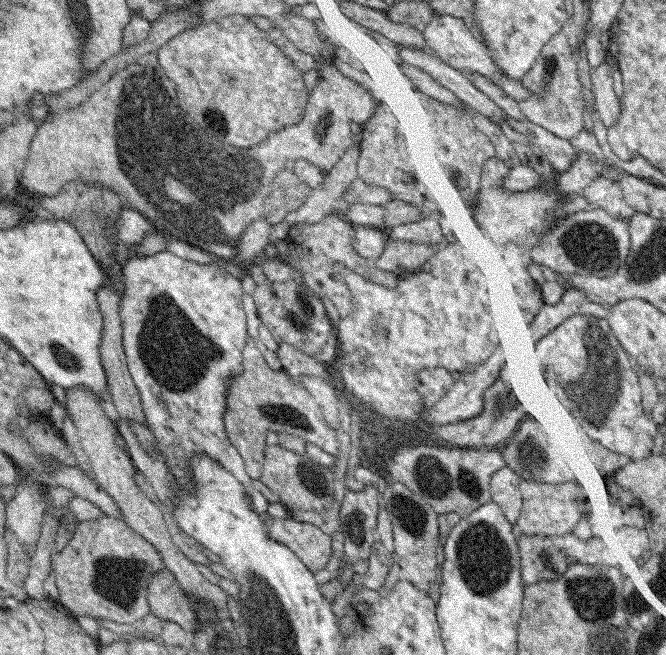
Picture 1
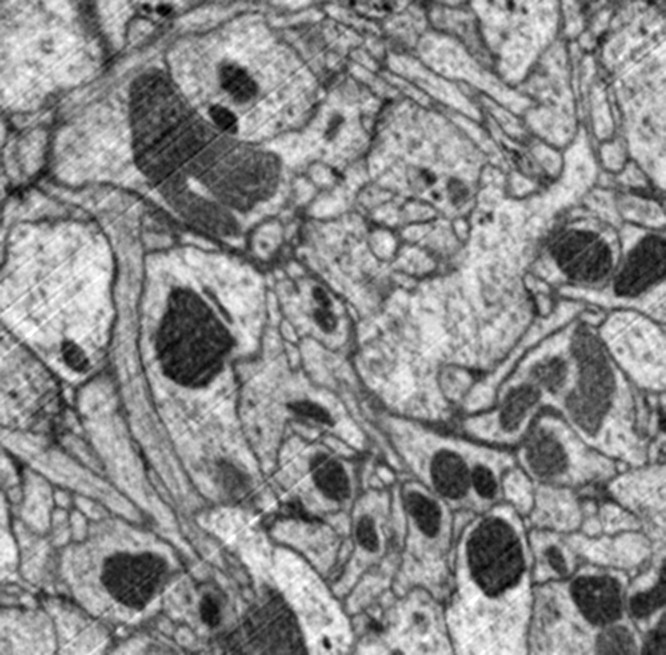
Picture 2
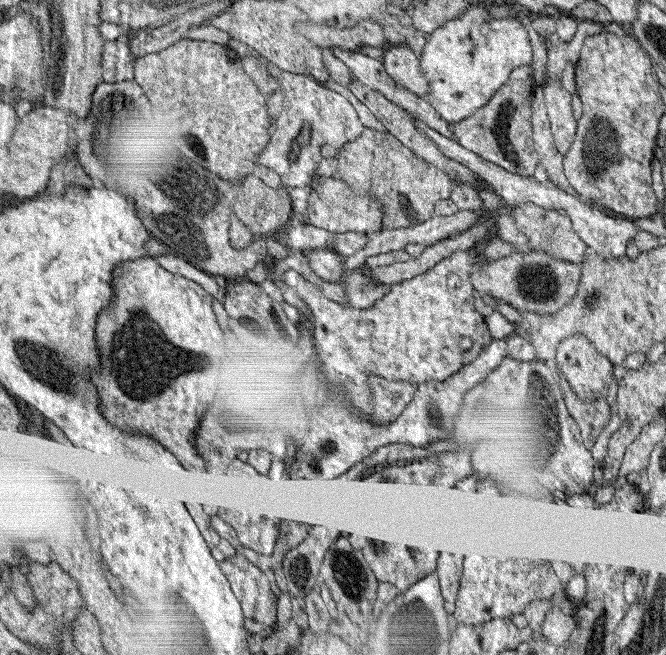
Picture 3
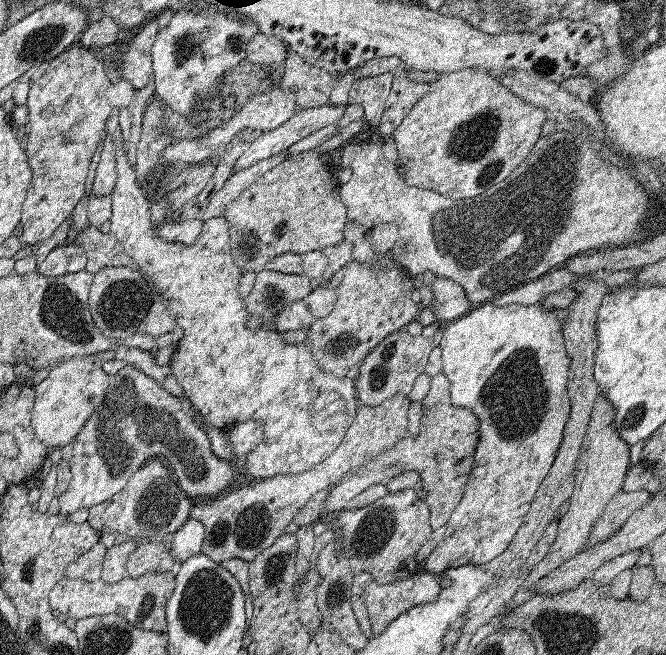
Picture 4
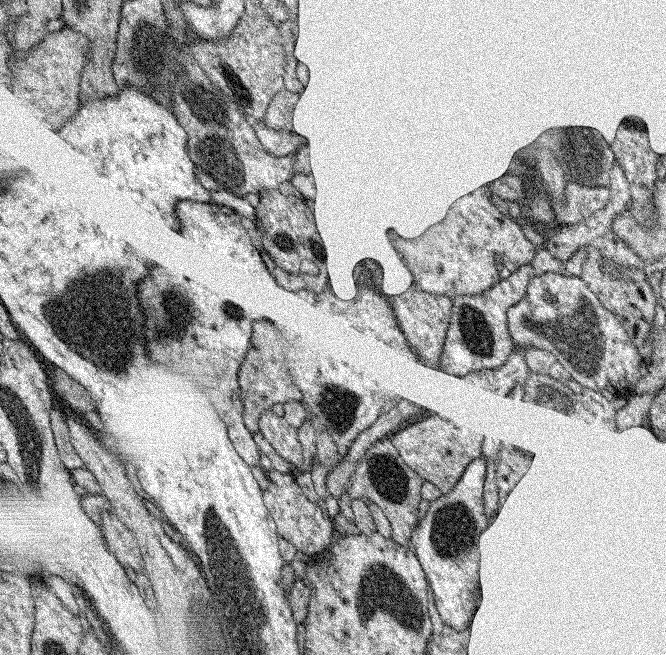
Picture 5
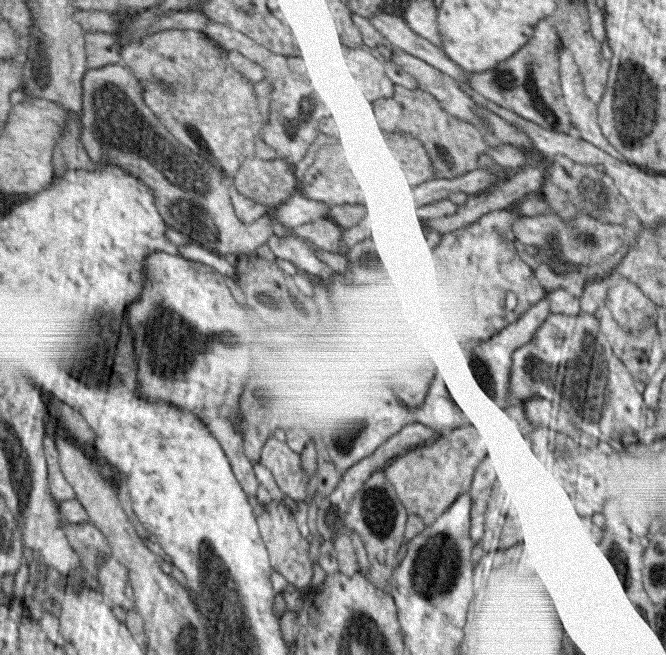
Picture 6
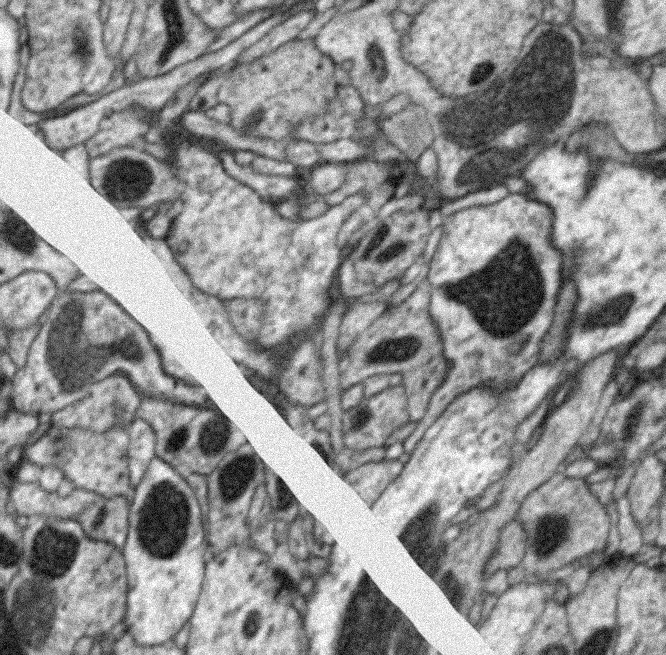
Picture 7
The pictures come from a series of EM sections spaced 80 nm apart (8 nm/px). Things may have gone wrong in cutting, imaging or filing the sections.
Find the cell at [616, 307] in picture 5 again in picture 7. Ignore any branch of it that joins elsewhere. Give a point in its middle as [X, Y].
[20, 339]

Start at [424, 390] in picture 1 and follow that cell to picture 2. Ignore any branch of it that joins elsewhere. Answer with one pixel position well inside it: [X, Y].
[457, 381]

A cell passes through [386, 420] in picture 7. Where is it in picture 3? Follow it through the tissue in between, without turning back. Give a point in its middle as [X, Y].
[258, 532]

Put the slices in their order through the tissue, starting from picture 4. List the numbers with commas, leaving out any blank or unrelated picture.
4, 2, 1, 7, 3, 6, 5

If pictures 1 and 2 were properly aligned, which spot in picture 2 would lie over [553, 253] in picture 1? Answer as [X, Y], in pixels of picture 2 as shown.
[541, 260]

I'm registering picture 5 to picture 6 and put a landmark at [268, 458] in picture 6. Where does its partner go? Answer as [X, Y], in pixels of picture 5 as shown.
[270, 434]

